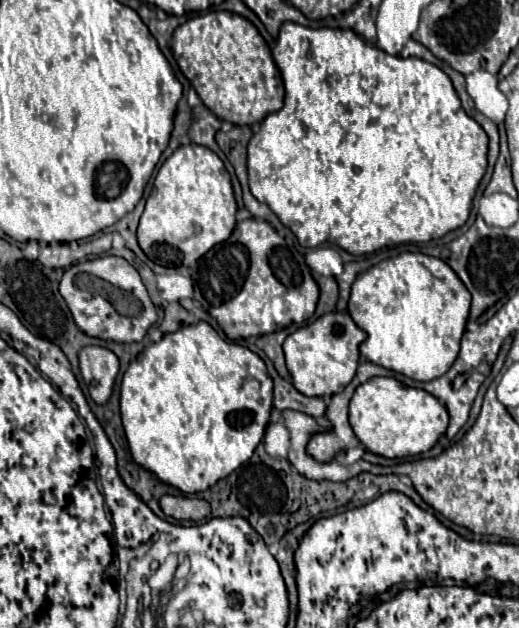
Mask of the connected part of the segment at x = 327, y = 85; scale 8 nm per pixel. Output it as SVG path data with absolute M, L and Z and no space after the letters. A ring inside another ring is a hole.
M284 22L280 28L276 46L272 48L274 62L282 74L284 82L284 106L282 110L270 114L260 130L252 136L248 144L248 178L252 194L270 206L270 210L280 218L280 222L294 232L302 246L318 246L322 242L332 242L350 254L372 254L384 246L404 244L404 242L428 242L442 238L444 234L460 228L470 214L472 198L478 190L480 180L488 168L488 136L482 126L472 120L456 96L450 78L434 64L420 58L398 58L386 54L384 50L370 46L352 30L342 28L308 28L296 22Z

